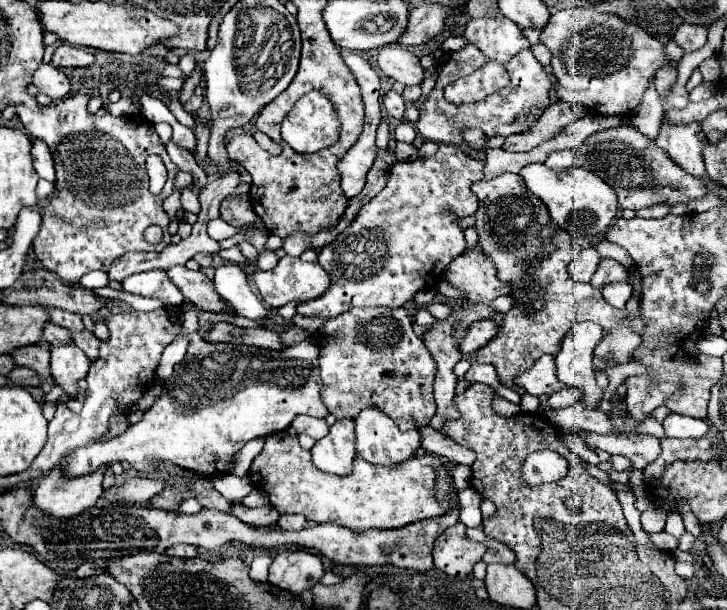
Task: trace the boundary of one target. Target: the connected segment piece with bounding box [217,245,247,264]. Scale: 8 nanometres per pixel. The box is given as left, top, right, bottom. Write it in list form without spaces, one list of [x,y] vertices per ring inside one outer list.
[[[238,245],[226,250],[221,250],[217,254],[223,259],[235,264],[244,264],[247,261]]]

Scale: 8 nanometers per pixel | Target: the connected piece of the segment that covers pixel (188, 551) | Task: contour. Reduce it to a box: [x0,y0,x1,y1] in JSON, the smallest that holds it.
[165,545,197,559]

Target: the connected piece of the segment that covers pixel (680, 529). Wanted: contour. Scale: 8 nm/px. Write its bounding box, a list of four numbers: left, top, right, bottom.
[664,512,684,538]

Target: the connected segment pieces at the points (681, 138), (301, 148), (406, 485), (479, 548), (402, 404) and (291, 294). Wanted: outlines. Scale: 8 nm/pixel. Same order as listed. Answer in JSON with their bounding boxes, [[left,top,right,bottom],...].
[[657,123,707,179],[281,91,341,153],[249,433,453,533],[433,521,485,577],[313,307,435,431],[253,257,331,307]]

